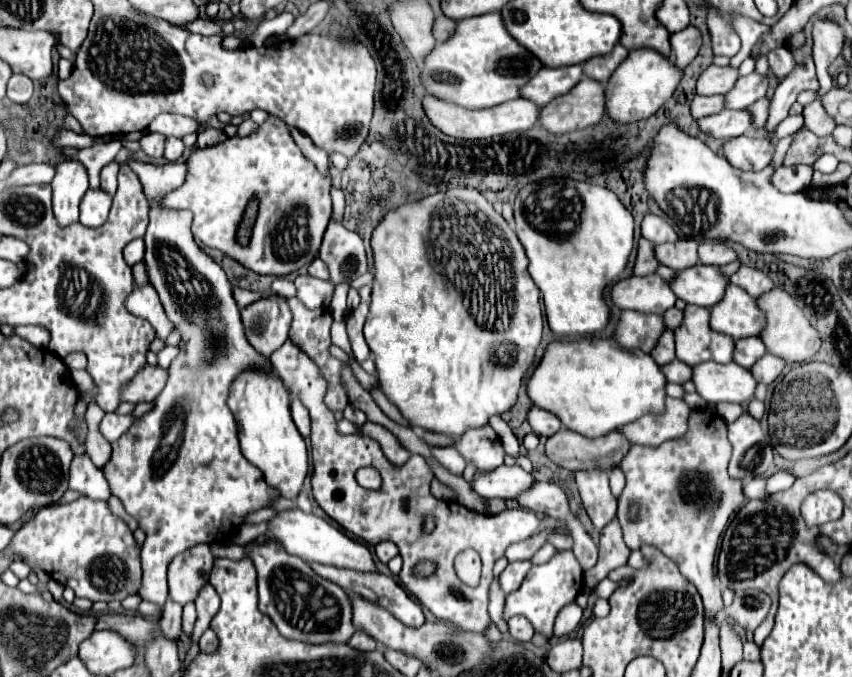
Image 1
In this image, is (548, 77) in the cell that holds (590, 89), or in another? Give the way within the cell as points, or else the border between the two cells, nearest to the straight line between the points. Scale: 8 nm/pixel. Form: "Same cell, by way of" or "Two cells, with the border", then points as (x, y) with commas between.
Two cells, with the border (541, 107), (547, 106), (547, 104), (552, 103), (553, 100), (561, 96), (568, 95), (584, 77)

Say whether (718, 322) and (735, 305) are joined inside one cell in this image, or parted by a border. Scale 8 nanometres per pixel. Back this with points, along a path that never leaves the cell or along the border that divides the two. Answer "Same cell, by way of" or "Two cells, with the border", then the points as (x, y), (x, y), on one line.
Same cell, by way of (730, 314)

